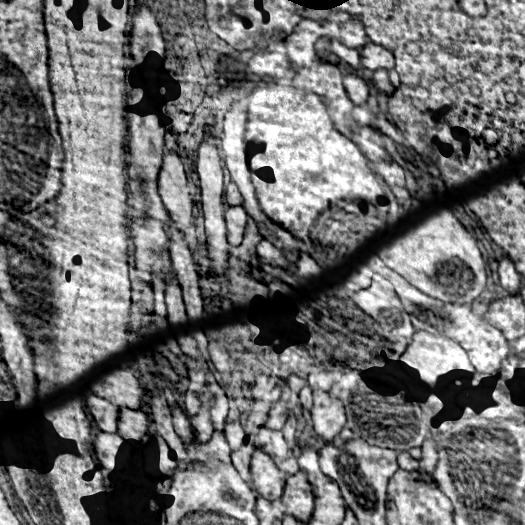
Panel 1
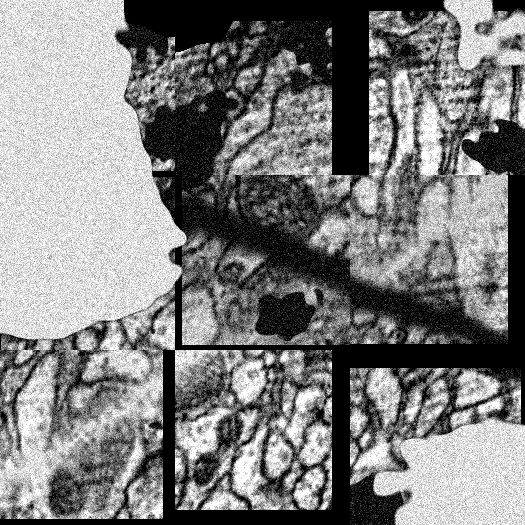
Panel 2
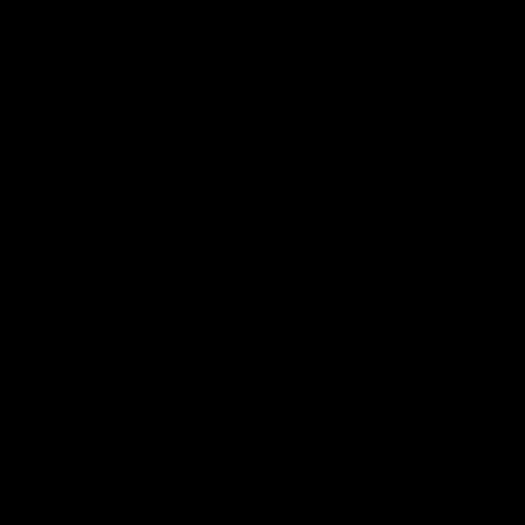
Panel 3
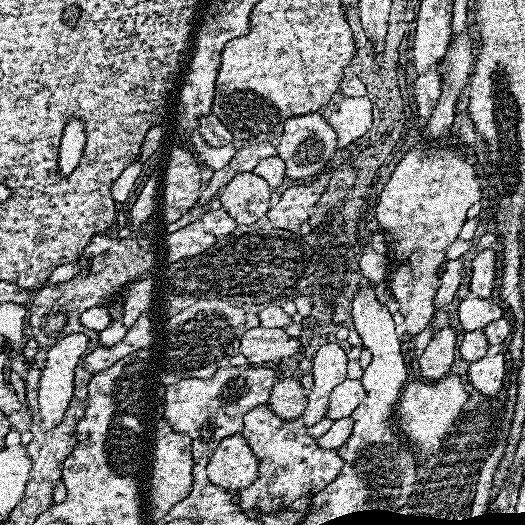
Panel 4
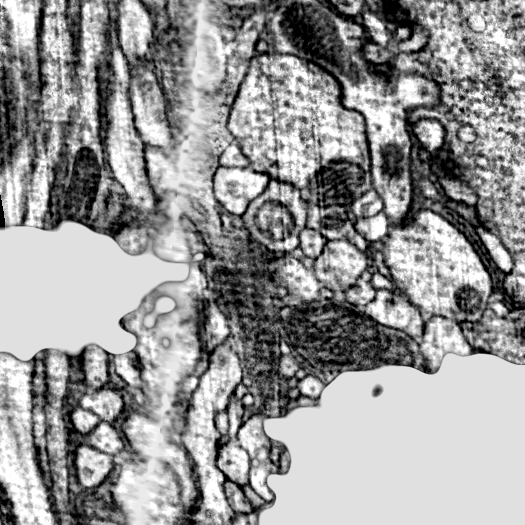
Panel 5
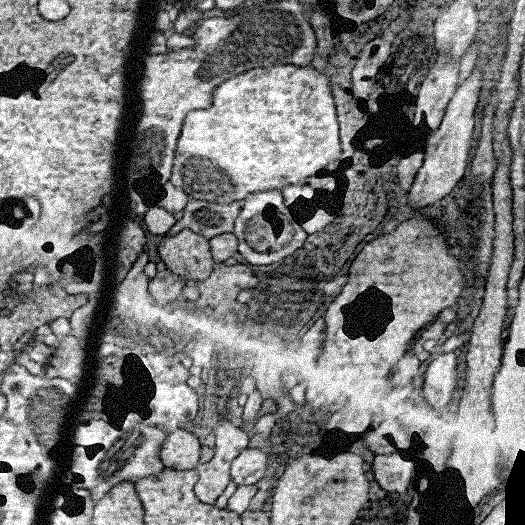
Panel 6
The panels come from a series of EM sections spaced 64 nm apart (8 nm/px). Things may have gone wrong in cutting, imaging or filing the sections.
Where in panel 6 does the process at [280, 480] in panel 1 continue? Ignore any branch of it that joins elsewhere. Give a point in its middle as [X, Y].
[251, 465]

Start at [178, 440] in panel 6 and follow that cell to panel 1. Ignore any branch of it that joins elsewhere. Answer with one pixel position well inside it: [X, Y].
[299, 495]

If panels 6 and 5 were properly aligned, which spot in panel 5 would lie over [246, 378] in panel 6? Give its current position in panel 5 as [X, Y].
[245, 376]

